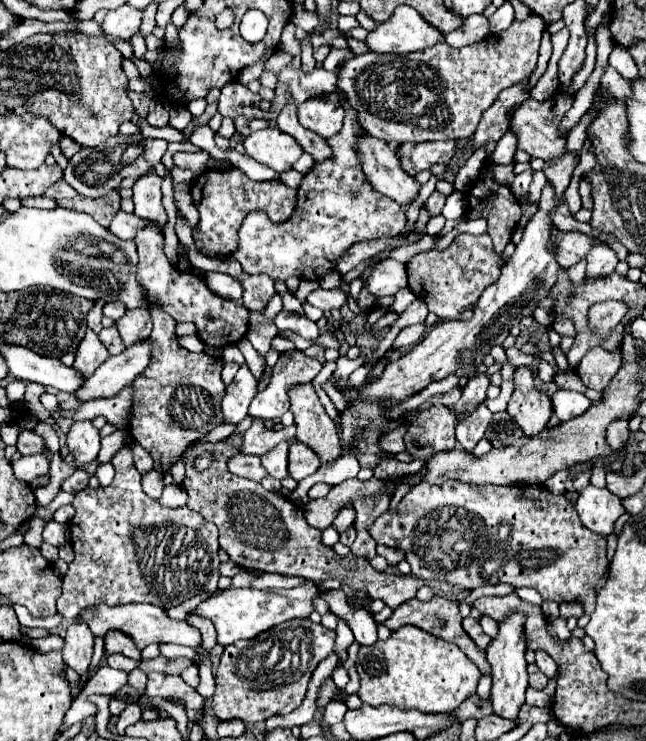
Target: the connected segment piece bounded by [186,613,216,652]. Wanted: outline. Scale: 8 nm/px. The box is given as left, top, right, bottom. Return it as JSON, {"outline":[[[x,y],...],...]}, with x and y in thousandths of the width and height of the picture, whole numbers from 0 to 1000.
{"outline":[[[297,827],[289,830],[288,837],[294,843],[310,850],[313,858],[311,877],[322,880],[334,872],[334,850],[331,850],[331,842],[325,837],[310,834],[310,831]]]}

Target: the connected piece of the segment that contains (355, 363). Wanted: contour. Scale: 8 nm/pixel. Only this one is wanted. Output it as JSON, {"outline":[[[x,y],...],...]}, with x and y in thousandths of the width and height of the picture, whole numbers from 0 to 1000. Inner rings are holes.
{"outline":[[[536,480],[525,482],[525,509],[539,510],[545,502],[565,490],[562,480],[542,486]]]}

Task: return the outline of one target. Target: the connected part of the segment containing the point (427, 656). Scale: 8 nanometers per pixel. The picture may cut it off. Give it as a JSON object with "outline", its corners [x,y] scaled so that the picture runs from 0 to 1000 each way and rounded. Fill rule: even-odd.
{"outline":[[[622,845],[604,856],[601,864],[582,866],[576,872],[557,872],[554,877],[554,891],[551,891],[551,907],[557,910],[557,931],[554,939],[560,947],[573,953],[613,953],[622,958],[650,958],[650,961],[666,961],[666,964],[681,964],[681,961],[700,961],[709,955],[728,937],[737,934],[740,915],[746,907],[740,899],[721,888],[721,883],[697,866],[687,866],[675,858],[663,858],[663,853],[644,848],[644,845]]]}

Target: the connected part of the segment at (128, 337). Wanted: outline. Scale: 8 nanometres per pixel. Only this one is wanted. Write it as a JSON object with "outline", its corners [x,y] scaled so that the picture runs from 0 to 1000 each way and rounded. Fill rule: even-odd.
{"outline":[[[211,416],[211,418],[198,418],[183,435],[183,448],[186,456],[192,462],[192,467],[204,467],[217,459],[229,459],[232,448],[235,448],[235,429],[232,429],[232,418],[226,416]]]}

